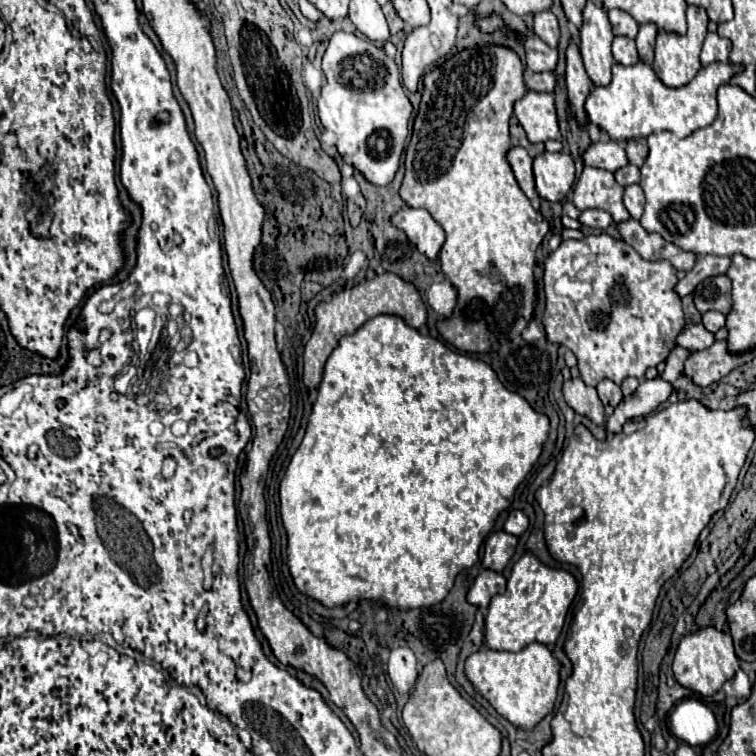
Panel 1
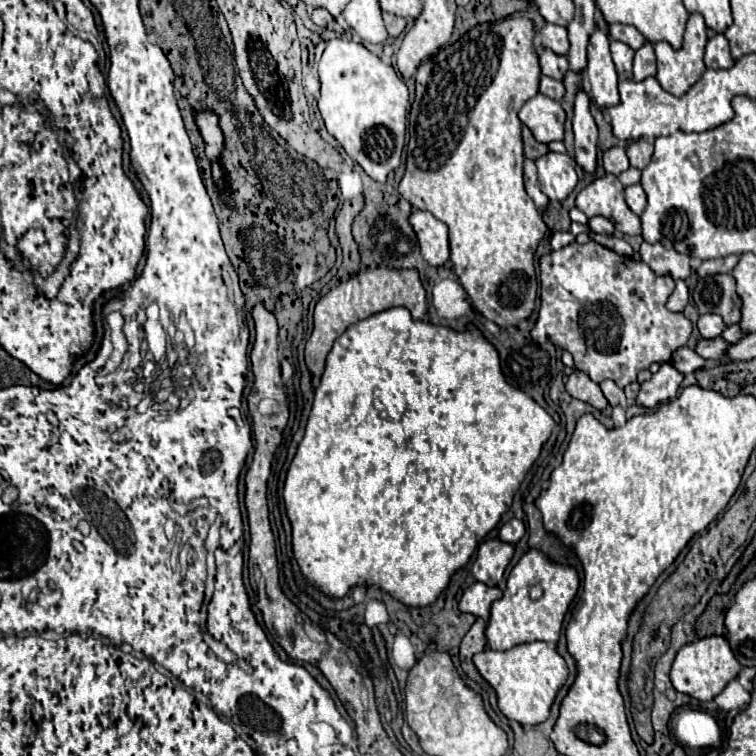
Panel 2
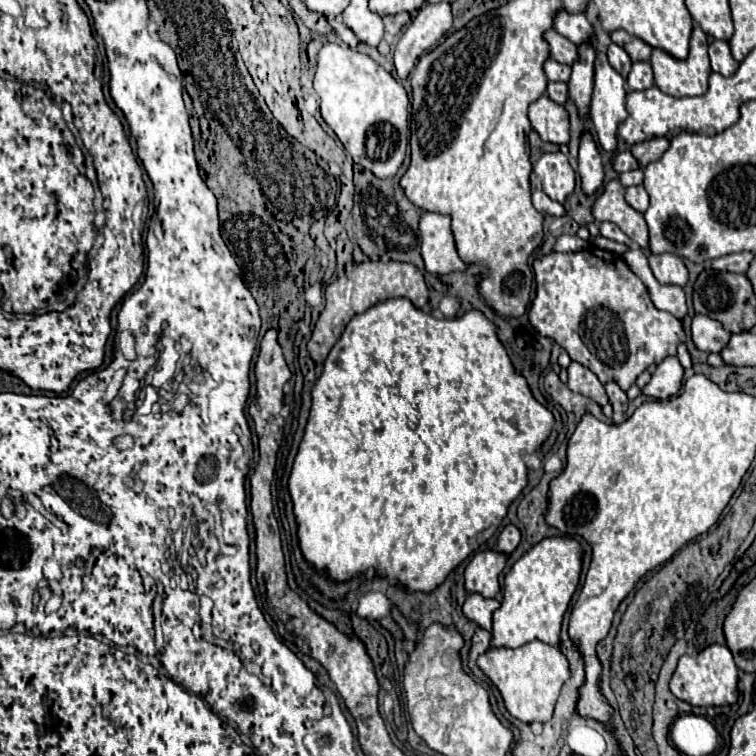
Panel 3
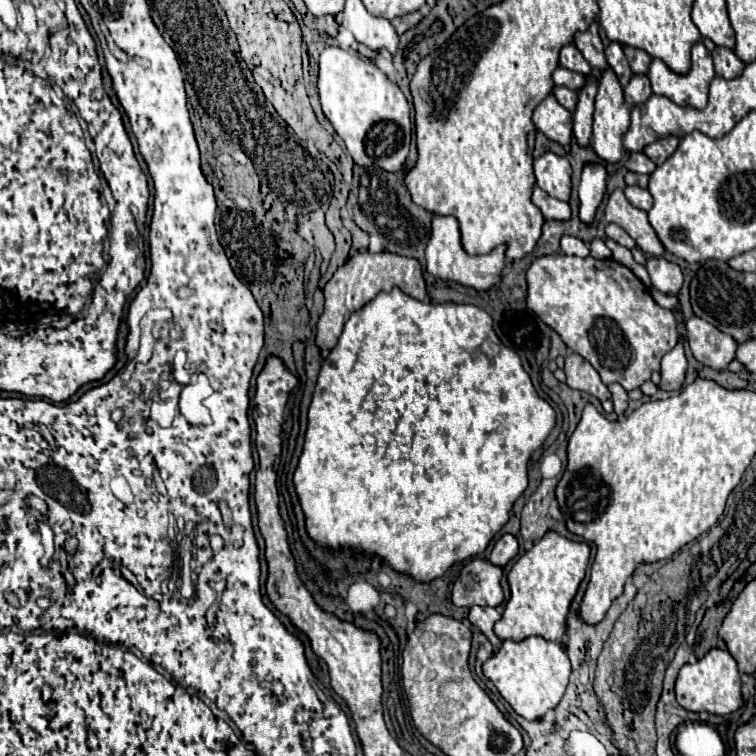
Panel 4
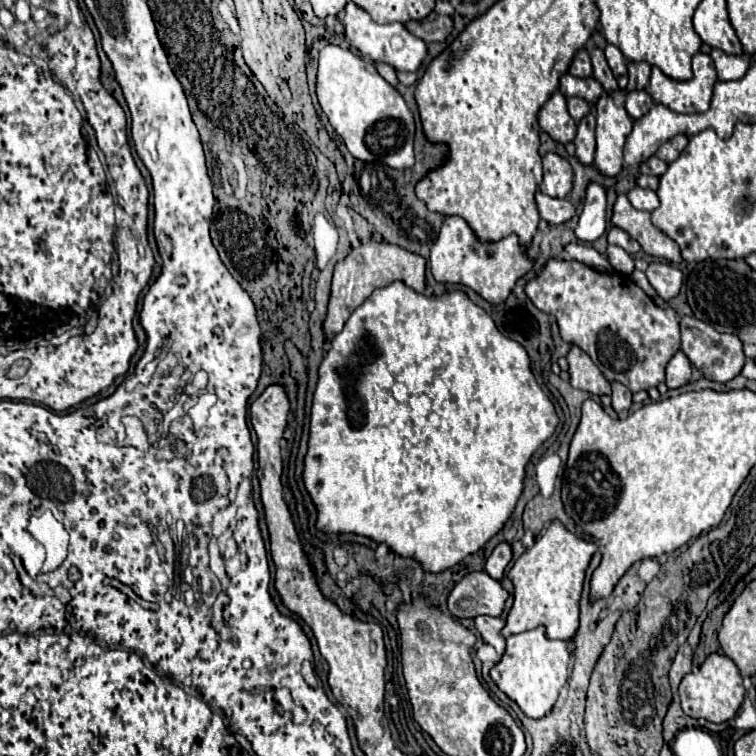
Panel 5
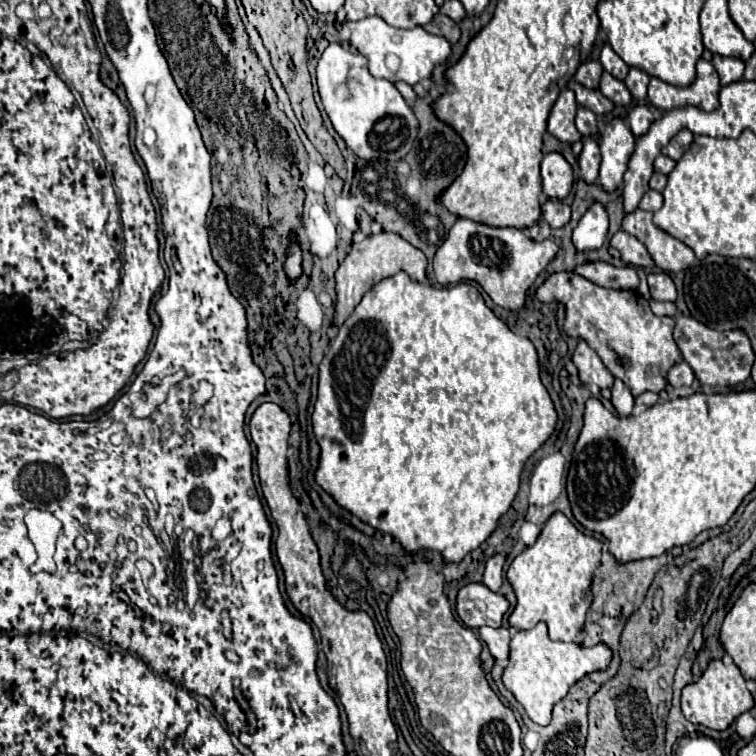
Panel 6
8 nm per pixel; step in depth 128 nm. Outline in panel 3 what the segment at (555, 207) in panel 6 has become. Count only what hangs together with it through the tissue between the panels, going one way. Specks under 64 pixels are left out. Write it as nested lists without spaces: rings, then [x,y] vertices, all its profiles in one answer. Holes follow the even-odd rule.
[[[536,174],[530,176],[530,182],[532,182],[532,202],[534,202],[534,208],[542,214],[550,214],[550,216],[564,216],[566,210],[560,202],[548,198],[542,190],[542,182],[538,180]]]

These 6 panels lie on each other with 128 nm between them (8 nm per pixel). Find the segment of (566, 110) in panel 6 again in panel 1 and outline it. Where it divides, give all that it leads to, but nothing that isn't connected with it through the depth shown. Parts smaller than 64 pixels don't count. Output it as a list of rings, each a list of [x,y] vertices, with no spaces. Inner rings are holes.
[[[530,90],[522,100],[514,104],[514,114],[526,130],[530,142],[562,140],[554,108],[554,94]]]

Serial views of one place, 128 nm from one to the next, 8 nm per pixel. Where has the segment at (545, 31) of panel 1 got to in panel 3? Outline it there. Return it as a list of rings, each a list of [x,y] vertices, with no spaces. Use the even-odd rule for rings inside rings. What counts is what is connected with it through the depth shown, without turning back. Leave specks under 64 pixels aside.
[[[548,30],[544,34],[546,42],[550,44],[550,50],[552,50],[552,58],[560,64],[568,64],[572,66],[576,60],[578,60],[578,48],[576,44],[572,44],[568,38],[560,36],[556,30]]]

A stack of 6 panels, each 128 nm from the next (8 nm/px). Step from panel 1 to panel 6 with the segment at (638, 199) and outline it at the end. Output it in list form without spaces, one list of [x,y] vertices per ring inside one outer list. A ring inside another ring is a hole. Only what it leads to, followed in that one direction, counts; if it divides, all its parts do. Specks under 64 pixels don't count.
[[[648,190],[648,192],[644,194],[644,198],[640,200],[640,208],[642,208],[642,210],[656,212],[660,206],[662,206],[662,194],[656,192],[656,190]]]

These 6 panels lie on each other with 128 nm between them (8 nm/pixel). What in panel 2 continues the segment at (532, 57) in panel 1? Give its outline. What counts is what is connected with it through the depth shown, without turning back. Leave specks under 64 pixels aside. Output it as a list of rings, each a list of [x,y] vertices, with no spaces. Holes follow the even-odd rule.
[[[544,50],[540,54],[540,68],[544,76],[550,76],[554,80],[562,80],[566,70],[568,70],[568,60],[566,56],[556,56],[552,50]]]

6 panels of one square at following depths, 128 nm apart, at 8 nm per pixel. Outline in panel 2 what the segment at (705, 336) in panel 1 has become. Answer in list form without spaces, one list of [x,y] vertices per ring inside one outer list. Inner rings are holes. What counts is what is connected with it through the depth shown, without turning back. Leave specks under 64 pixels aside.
[[[718,336],[714,340],[700,340],[696,346],[696,352],[706,360],[726,360],[728,346],[730,344],[722,336]]]

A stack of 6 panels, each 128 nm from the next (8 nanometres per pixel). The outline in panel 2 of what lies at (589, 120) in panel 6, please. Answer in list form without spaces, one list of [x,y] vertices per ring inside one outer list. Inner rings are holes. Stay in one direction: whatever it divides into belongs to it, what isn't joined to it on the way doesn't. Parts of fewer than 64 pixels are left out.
[[[542,76],[540,78],[540,92],[552,100],[562,100],[564,96],[564,84],[560,80],[554,80],[554,78],[548,78],[548,76]]]

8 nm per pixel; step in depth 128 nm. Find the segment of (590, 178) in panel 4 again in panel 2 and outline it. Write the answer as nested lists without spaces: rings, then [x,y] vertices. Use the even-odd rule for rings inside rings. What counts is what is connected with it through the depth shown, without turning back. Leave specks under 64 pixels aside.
[[[578,92],[574,104],[574,138],[576,138],[576,164],[584,170],[594,174],[596,172],[596,158],[598,158],[598,128],[588,108],[588,94]]]

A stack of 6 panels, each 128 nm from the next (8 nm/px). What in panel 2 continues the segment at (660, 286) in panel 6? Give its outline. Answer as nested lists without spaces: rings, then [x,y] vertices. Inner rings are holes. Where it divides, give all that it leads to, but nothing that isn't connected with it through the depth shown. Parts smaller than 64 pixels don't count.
[[[642,242],[640,256],[658,276],[672,276],[674,280],[678,280],[678,278],[686,280],[692,272],[690,256],[684,256],[676,250],[668,250],[662,244]]]

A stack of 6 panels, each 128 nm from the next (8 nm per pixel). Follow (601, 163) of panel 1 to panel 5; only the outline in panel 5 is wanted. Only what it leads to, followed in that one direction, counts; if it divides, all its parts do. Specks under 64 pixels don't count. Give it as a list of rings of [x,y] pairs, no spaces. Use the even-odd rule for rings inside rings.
[[[652,156],[648,162],[644,162],[640,166],[642,174],[652,174],[652,176],[662,176],[666,170],[668,170],[668,162],[660,160],[658,156]]]

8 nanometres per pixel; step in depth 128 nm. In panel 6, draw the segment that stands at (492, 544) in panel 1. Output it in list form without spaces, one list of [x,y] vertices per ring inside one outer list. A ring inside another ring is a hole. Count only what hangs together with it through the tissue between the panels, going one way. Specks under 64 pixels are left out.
[[[468,584],[458,592],[456,598],[456,612],[472,630],[482,626],[500,628],[508,608],[508,600],[502,594],[488,590],[484,584]]]

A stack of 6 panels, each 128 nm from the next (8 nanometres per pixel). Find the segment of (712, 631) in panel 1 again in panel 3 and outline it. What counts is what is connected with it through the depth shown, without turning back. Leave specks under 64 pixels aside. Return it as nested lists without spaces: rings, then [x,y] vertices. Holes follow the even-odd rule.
[[[712,644],[698,656],[682,656],[670,680],[670,690],[678,700],[692,706],[728,706],[738,700],[738,666],[726,646]]]

